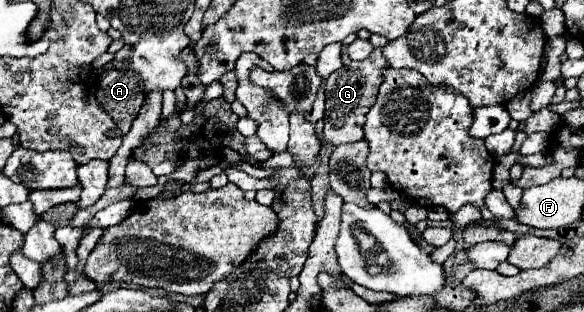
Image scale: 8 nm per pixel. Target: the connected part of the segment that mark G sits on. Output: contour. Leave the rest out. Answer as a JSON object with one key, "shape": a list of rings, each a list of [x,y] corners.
{"shape":[[[374,48],[374,52],[362,60],[352,62],[350,66],[342,66],[340,70],[332,72],[326,80],[326,114],[324,114],[324,140],[330,146],[342,146],[342,144],[354,144],[362,140],[362,126],[364,116],[372,108],[378,86],[382,84],[382,68],[388,66],[386,58],[382,56],[382,48]]]}

